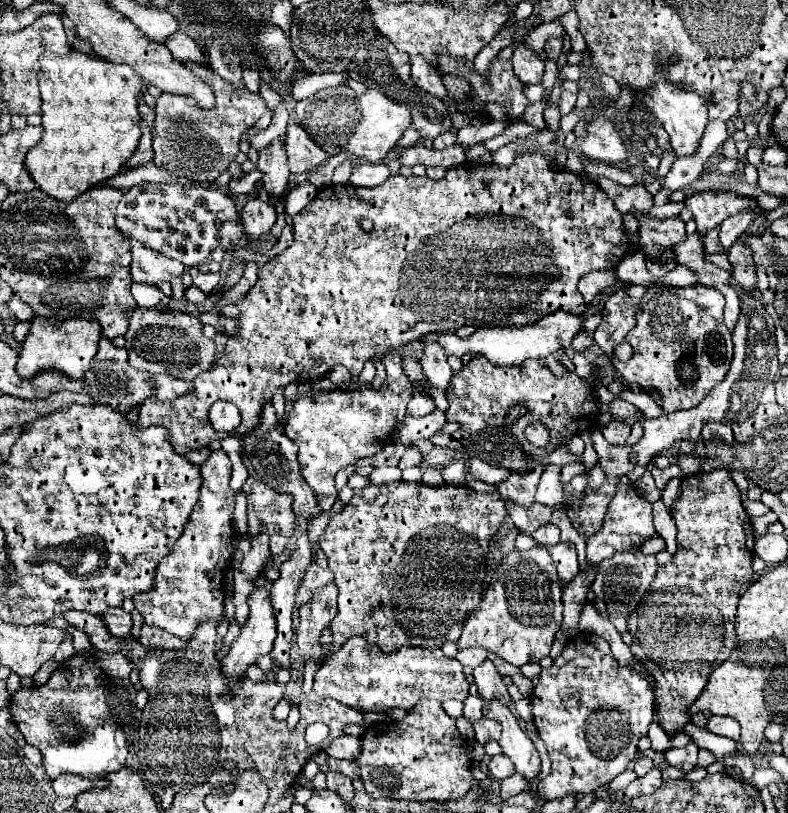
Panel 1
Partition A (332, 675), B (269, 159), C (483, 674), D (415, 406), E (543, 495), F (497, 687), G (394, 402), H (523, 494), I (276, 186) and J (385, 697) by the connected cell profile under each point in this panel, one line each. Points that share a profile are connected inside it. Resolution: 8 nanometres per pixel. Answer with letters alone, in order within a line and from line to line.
A J
B I
C F
D
E
G
H

